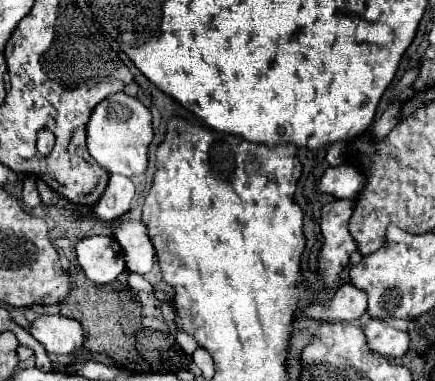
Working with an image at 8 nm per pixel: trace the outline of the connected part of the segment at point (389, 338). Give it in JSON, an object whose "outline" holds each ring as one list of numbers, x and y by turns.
{"outline":[[369,321,363,327,363,333,367,337,369,349,383,357,399,357,409,349,409,335,385,325,383,321]]}

